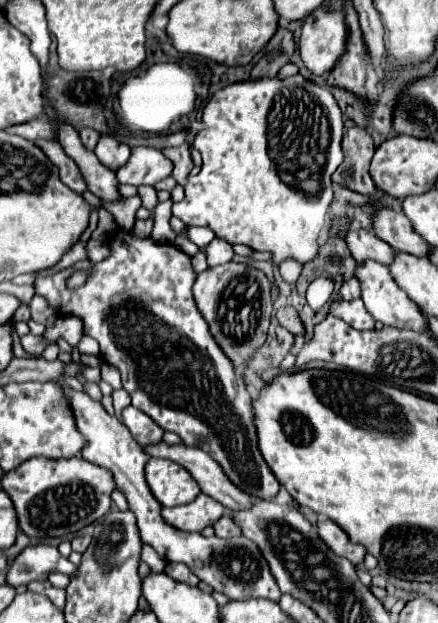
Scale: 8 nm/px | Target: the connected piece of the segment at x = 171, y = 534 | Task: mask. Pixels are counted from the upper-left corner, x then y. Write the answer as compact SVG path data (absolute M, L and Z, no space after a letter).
M53 380L53 382L61 388L63 396L69 400L69 408L73 408L73 418L77 420L77 430L87 438L87 444L81 450L81 456L87 462L93 462L93 464L103 466L113 472L117 488L125 492L129 508L137 518L141 538L149 546L155 548L159 558L163 558L165 562L187 564L199 576L199 580L203 580L213 590L225 594L231 600L267 598L267 600L279 602L281 592L277 588L277 582L273 580L273 574L269 572L269 566L267 566L265 558L261 556L259 548L251 540L247 540L245 536L237 536L237 538L229 538L229 540L221 540L217 536L205 538L197 532L181 532L181 530L165 524L159 514L161 504L157 504L157 500L149 492L149 486L145 480L143 468L145 468L145 462L149 460L149 456L133 440L129 428L125 428L125 424L121 424L119 418L109 416L105 412L105 408L101 406L101 402L89 398L85 392L71 390L71 388L63 386L59 380Z

